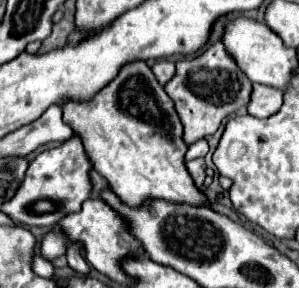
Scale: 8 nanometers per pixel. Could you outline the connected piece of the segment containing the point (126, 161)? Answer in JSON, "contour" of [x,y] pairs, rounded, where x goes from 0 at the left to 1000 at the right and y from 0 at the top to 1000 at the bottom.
{"contour":[[[488,215],[415,229],[388,278],[341,306],[301,354],[221,361],[207,375],[221,424],[281,479],[314,590],[361,625],[375,667],[421,715],[468,722],[488,694],[702,715],[696,681],[629,604],[615,556],[629,500],[609,472],[602,403]]]}

